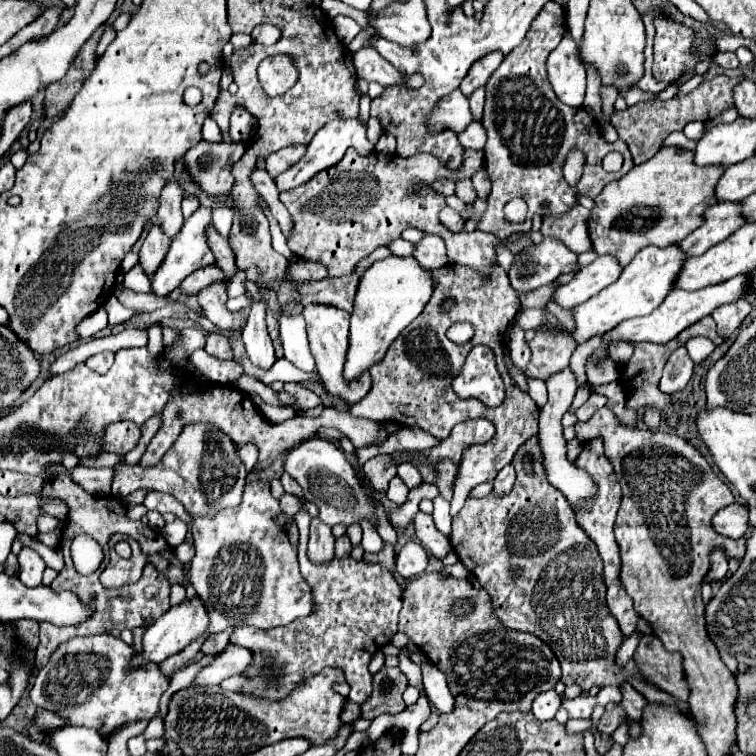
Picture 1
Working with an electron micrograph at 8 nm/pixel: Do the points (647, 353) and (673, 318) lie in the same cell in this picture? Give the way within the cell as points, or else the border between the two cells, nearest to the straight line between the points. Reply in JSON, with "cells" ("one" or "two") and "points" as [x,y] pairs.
{"cells":"two","points":[[632,343],[651,342],[661,345],[667,344],[688,326],[692,326],[692,324],[696,324],[702,318],[712,315]]}

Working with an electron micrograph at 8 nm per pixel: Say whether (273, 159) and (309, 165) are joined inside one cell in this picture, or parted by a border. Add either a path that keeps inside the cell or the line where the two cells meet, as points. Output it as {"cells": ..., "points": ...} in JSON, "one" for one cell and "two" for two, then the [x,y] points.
{"cells":"two","points":[[275,179],[276,176],[294,166],[301,157],[304,157],[307,145]]}

